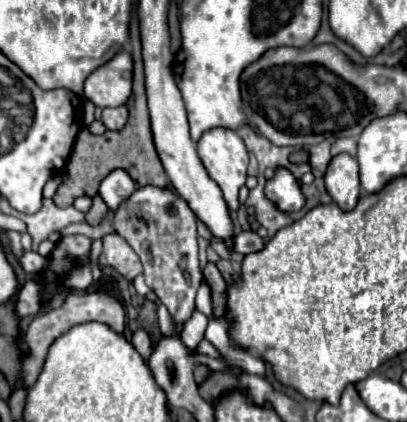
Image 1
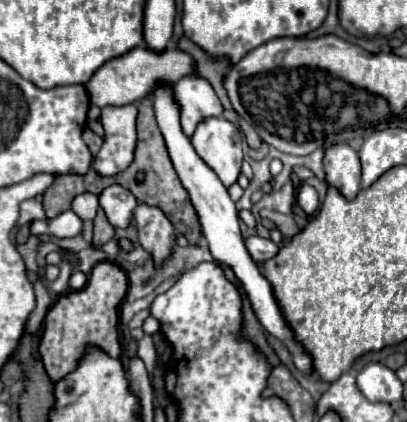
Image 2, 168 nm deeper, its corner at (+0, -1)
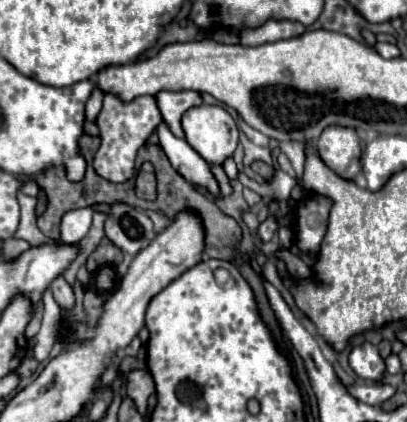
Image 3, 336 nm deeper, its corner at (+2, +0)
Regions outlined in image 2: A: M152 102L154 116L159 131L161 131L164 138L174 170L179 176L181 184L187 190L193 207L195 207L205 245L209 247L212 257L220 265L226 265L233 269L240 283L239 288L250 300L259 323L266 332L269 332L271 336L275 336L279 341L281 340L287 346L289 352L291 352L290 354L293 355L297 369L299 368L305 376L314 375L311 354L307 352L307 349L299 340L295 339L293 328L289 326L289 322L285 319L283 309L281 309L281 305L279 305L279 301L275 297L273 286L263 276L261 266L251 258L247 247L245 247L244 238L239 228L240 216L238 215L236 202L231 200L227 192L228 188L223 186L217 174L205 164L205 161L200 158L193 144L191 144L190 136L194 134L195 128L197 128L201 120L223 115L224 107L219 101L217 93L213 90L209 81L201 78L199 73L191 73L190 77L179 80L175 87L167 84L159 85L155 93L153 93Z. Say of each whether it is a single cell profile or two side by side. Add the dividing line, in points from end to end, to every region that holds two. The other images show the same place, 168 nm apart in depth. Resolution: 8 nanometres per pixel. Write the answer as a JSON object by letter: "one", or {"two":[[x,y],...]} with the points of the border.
{"A":{"two":[[173,87],[172,97],[178,107],[180,129],[189,137]]}}

